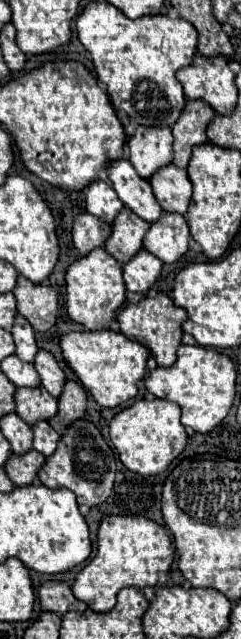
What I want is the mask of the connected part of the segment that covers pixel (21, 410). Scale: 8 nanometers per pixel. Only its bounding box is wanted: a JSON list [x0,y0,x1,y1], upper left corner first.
[16,387,58,425]

